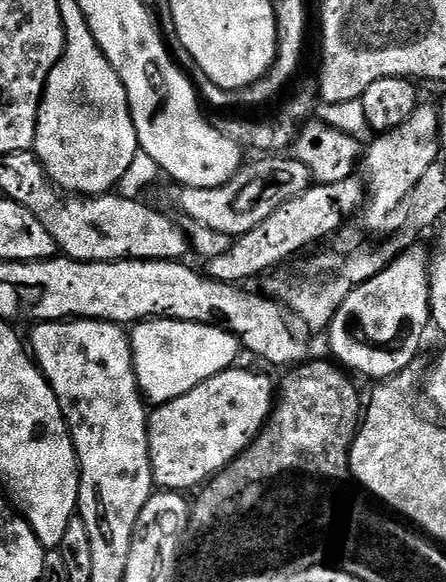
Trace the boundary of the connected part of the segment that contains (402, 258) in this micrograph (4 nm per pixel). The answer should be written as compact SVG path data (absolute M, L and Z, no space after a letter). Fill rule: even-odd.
M411 247L401 251L375 277L354 287L326 328L328 347L333 355L331 358L353 376L365 375L366 378L372 379L371 381L387 381L409 370L420 351L420 342L423 341L428 327L430 331L430 255L420 247Z

